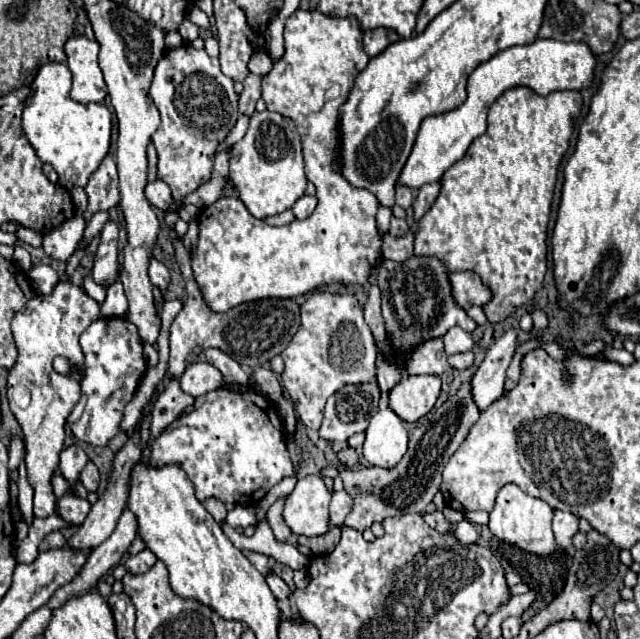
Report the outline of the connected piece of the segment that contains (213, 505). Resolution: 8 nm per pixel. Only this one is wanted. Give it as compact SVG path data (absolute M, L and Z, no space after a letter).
M209 498L209 500L205 502L205 508L207 508L207 512L209 512L217 522L223 522L223 520L225 520L225 514L228 513L228 511L225 510L225 504L219 502L219 500L215 500L215 498Z

